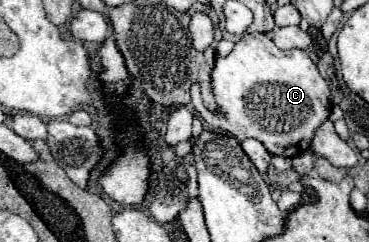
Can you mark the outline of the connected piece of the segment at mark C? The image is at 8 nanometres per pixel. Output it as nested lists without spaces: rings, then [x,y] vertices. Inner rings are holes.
[[[245,34],[229,56],[217,58],[213,72],[211,72],[211,90],[217,102],[217,110],[207,110],[199,86],[191,86],[191,104],[201,114],[201,118],[219,132],[227,132],[235,136],[239,142],[247,138],[259,140],[271,154],[279,156],[299,156],[309,150],[309,144],[313,140],[315,128],[323,124],[323,120],[329,118],[331,112],[331,98],[329,98],[329,86],[319,74],[313,60],[305,54],[305,50],[279,50],[273,40],[267,34]]]

